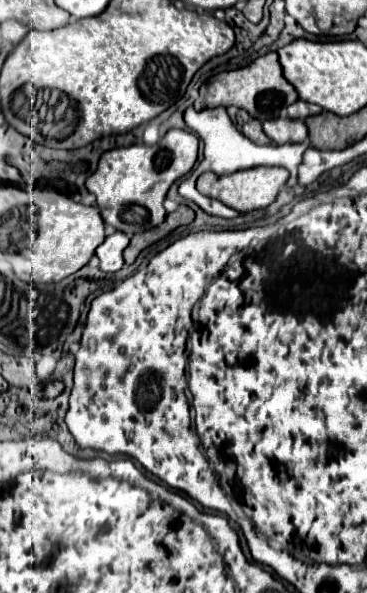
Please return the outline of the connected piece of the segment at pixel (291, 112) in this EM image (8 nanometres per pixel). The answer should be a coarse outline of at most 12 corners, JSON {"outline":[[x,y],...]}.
{"outline":[[297,101],[287,107],[291,119],[307,119],[319,115],[321,107]]}

